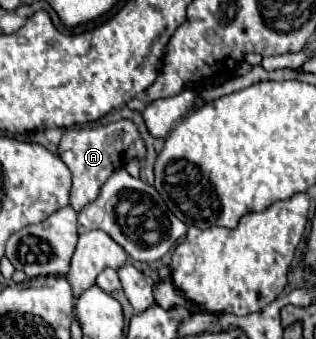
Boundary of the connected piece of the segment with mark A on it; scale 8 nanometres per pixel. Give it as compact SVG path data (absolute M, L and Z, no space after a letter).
M120 119L114 123L98 123L92 127L70 127L62 133L56 153L72 171L72 191L70 191L70 205L74 211L80 211L84 205L92 203L100 187L106 179L120 169L123 163L136 158L142 161L146 157L146 143L140 137L138 125L130 119Z

